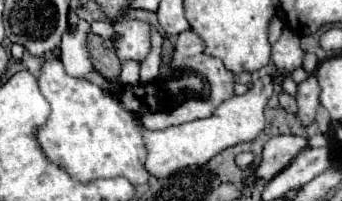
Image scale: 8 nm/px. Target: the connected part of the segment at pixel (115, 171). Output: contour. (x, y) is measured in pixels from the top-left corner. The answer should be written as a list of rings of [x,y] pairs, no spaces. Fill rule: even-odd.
[[[45,59],[37,81],[43,97],[51,103],[49,121],[37,129],[37,145],[41,145],[45,157],[49,157],[55,165],[61,165],[61,169],[65,169],[75,181],[125,177],[133,185],[143,185],[149,181],[149,173],[143,167],[147,149],[141,131],[141,117],[161,109],[161,91],[165,91],[169,99],[195,97],[203,91],[201,77],[183,71],[165,79],[163,87],[157,85],[157,81],[151,81],[123,85],[117,93],[111,93],[91,81],[69,77],[59,59]]]

